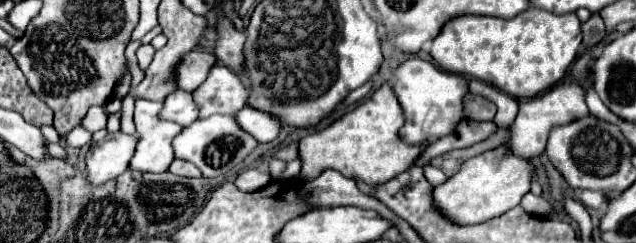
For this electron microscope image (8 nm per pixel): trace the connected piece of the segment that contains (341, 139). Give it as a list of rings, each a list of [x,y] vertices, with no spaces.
[[[393,83],[381,85],[365,103],[333,121],[323,131],[311,133],[299,141],[299,157],[303,161],[301,179],[311,181],[325,169],[341,171],[345,177],[359,177],[369,185],[385,183],[399,173],[407,171],[429,143],[409,145],[399,137],[399,129],[405,125],[405,113],[397,103]]]

